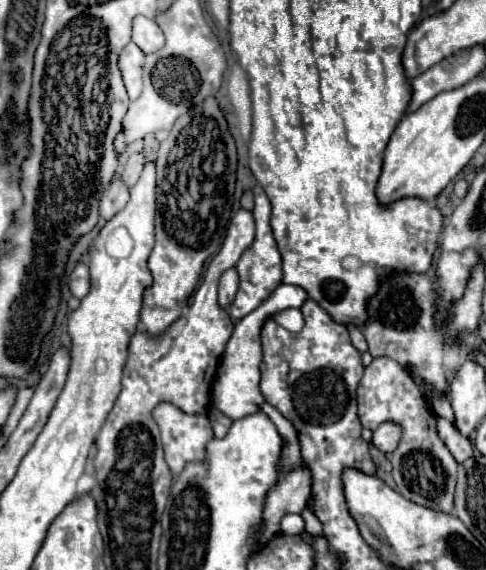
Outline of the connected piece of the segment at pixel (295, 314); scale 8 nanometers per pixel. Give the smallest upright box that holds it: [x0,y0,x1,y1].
[272,309,304,331]

